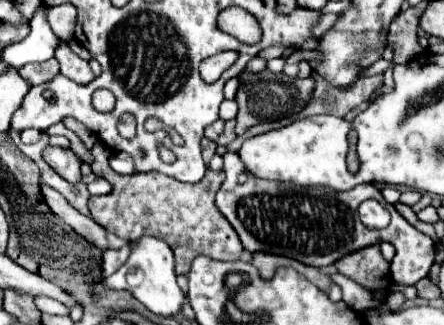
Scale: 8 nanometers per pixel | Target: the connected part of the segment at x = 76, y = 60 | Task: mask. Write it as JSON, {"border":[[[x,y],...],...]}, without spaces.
{"border":[[[60,39],[54,57],[56,57],[58,63],[60,63],[60,73],[66,75],[66,77],[70,77],[70,79],[76,81],[78,85],[86,85],[88,81],[94,79],[94,73],[90,71],[88,61],[80,59],[80,57],[70,49],[68,41]]]}

